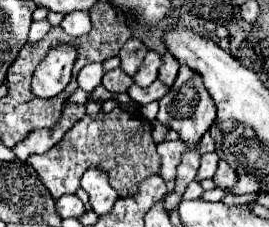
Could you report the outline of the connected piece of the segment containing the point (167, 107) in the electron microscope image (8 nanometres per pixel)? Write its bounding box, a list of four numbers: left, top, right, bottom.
[156,66,216,210]

